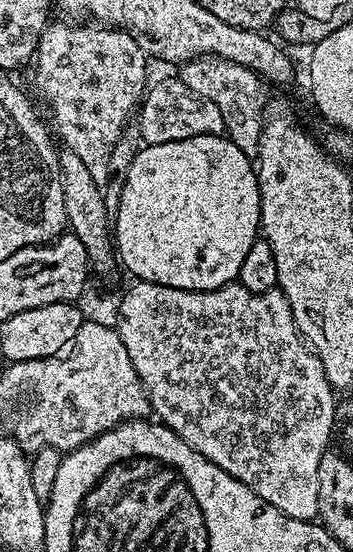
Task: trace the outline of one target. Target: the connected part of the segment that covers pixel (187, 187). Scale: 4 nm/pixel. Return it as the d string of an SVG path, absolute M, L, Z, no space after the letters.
M196 135L192 139L176 139L172 143L143 144L142 150L136 155L136 159L132 159L132 167L128 171L124 191L120 195L118 216L112 221L112 236L116 246L117 260L120 262L121 268L123 265L131 273L131 278L139 281L151 281L157 285L167 285L177 289L208 291L237 282L240 263L244 263L244 259L248 256L248 247L252 247L252 243L259 240L261 223L262 204L260 203L255 162L246 157L244 151L240 151L240 147L236 147L236 143L231 141L229 136Z

